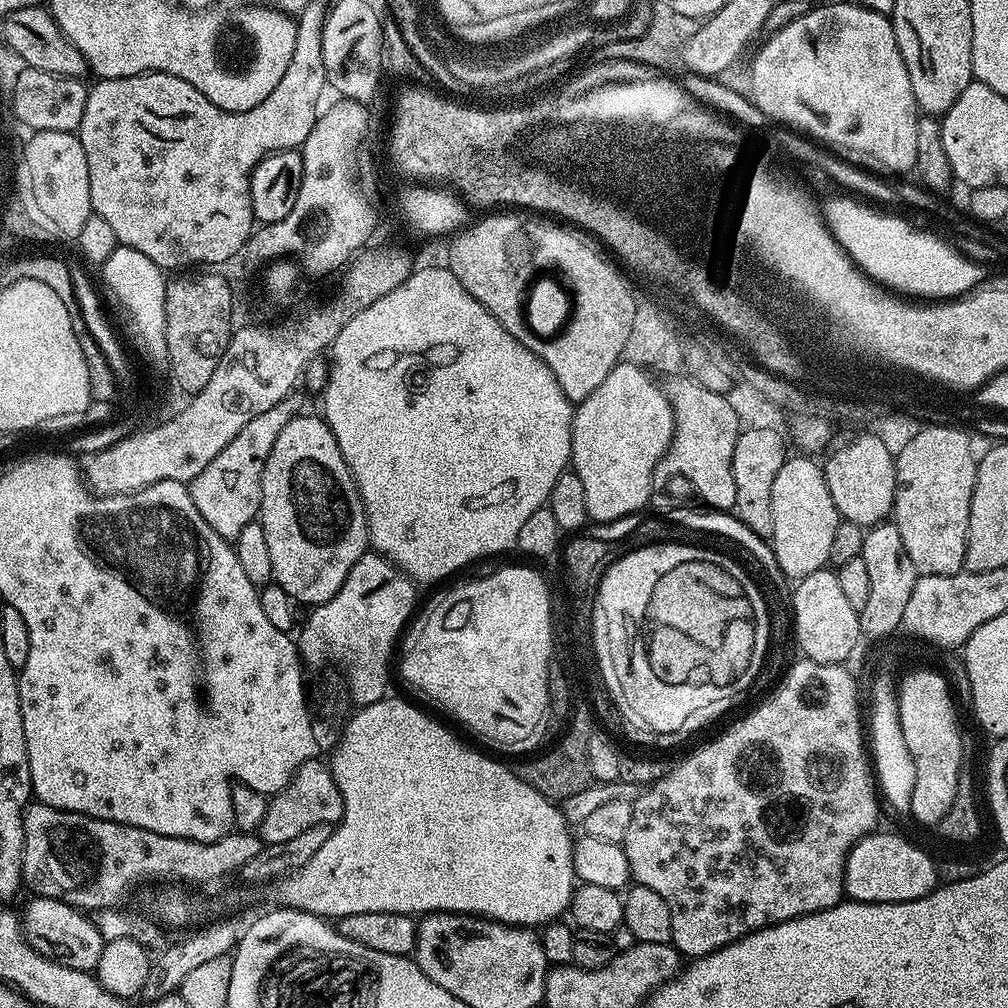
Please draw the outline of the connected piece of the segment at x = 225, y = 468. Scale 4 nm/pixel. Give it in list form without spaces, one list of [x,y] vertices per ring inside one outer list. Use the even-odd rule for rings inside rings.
[[[285,402],[258,414],[243,430],[224,447],[212,461],[190,482],[190,493],[197,517],[208,523],[212,532],[222,539],[235,542],[247,524],[257,519],[260,511],[260,475],[264,463],[279,434],[292,420],[294,410]]]

